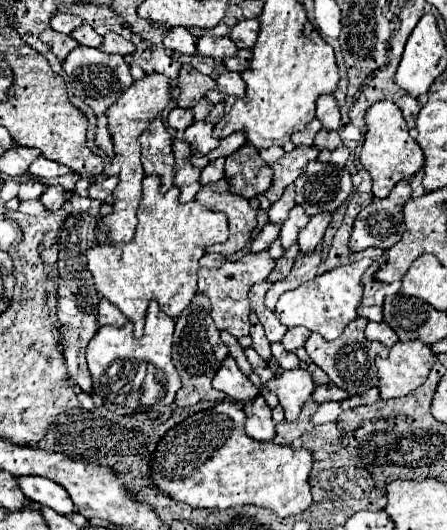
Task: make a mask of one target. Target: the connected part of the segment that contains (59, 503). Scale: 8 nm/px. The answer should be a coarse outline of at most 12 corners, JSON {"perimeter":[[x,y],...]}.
{"perimeter":[[20,476],[32,502],[58,514],[72,514],[74,504],[60,484],[42,476]]}

